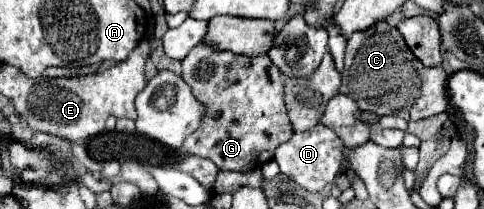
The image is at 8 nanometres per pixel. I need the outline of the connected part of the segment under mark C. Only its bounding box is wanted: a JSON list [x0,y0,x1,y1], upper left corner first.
[339,21,449,121]

